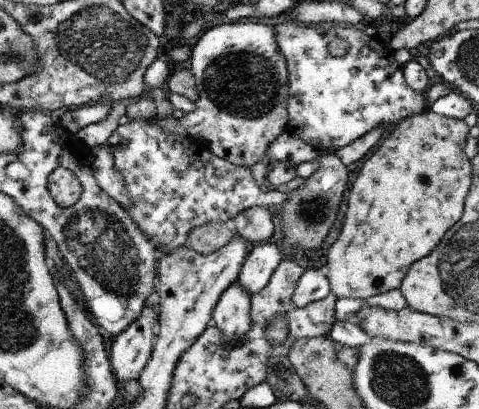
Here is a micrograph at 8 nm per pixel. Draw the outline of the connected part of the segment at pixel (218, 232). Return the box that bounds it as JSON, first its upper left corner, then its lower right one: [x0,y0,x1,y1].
[186,222,235,255]

